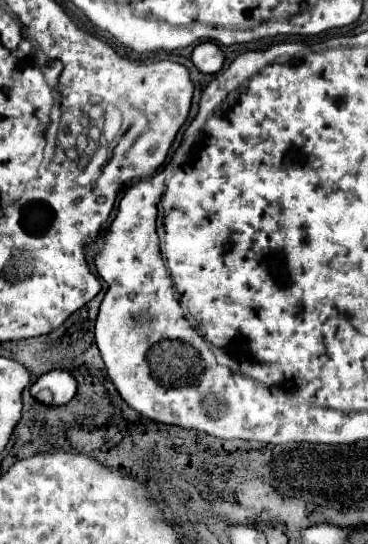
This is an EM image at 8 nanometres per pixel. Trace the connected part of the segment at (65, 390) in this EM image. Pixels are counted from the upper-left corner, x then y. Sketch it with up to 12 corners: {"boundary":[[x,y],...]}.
{"boundary":[[53,369],[31,385],[45,405],[65,405],[77,391],[77,379]]}

